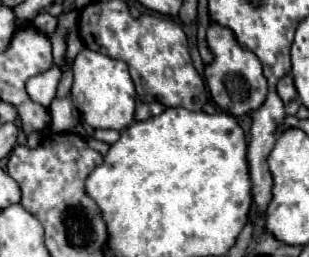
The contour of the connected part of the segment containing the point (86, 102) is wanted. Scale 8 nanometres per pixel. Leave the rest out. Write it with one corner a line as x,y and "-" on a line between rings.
83,48
73,60
73,88
71,98
81,118
91,128
125,130
135,120
135,86
129,68
121,60
111,60
99,52

